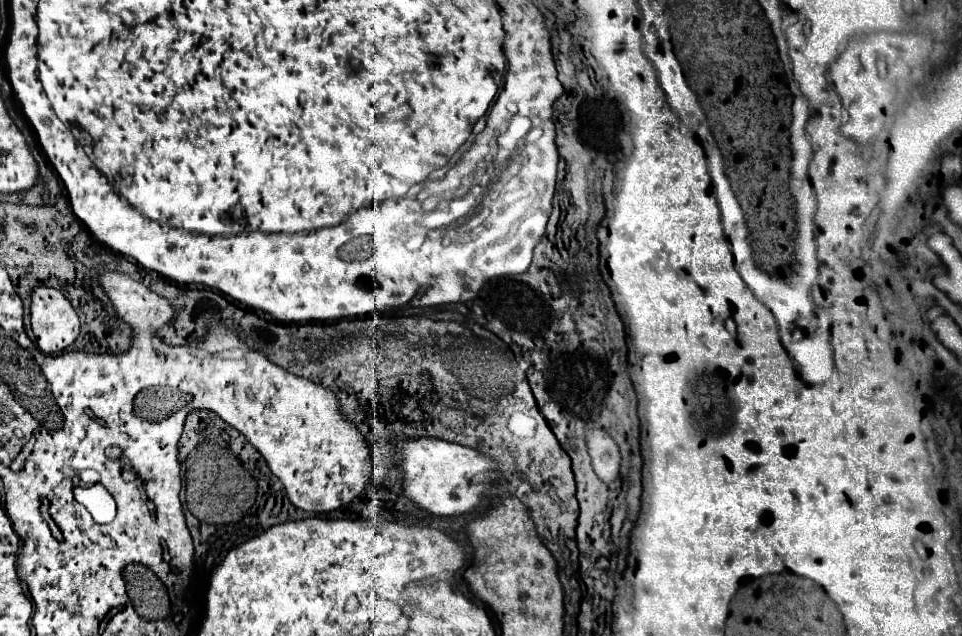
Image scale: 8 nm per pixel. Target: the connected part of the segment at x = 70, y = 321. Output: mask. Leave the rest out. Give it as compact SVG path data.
M39 286L31 298L31 328L45 354L63 352L79 336L79 316L55 288Z

